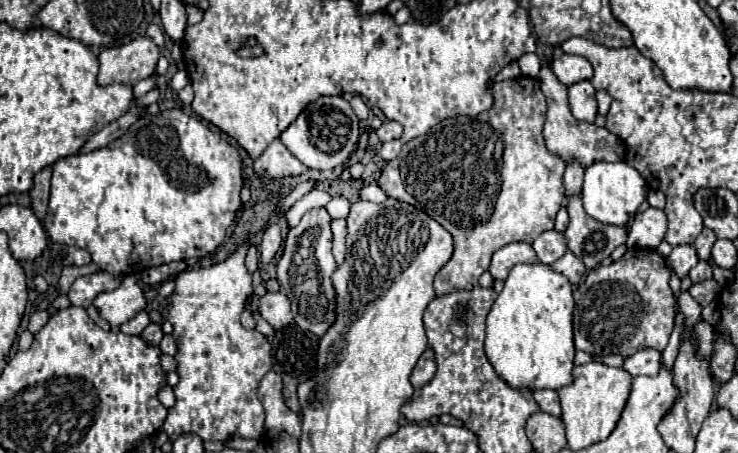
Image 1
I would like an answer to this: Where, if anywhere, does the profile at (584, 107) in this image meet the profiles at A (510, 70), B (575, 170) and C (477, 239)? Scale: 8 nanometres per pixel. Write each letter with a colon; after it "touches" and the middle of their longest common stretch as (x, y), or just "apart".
A: apart
B: apart
C: apart

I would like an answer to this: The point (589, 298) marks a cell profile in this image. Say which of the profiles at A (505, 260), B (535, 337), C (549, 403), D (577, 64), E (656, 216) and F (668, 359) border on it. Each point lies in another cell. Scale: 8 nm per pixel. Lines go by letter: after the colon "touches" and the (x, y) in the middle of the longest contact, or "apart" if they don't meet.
A: apart
B: touches (573, 297)
C: apart
D: apart
E: touches (642, 248)
F: touches (672, 330)

